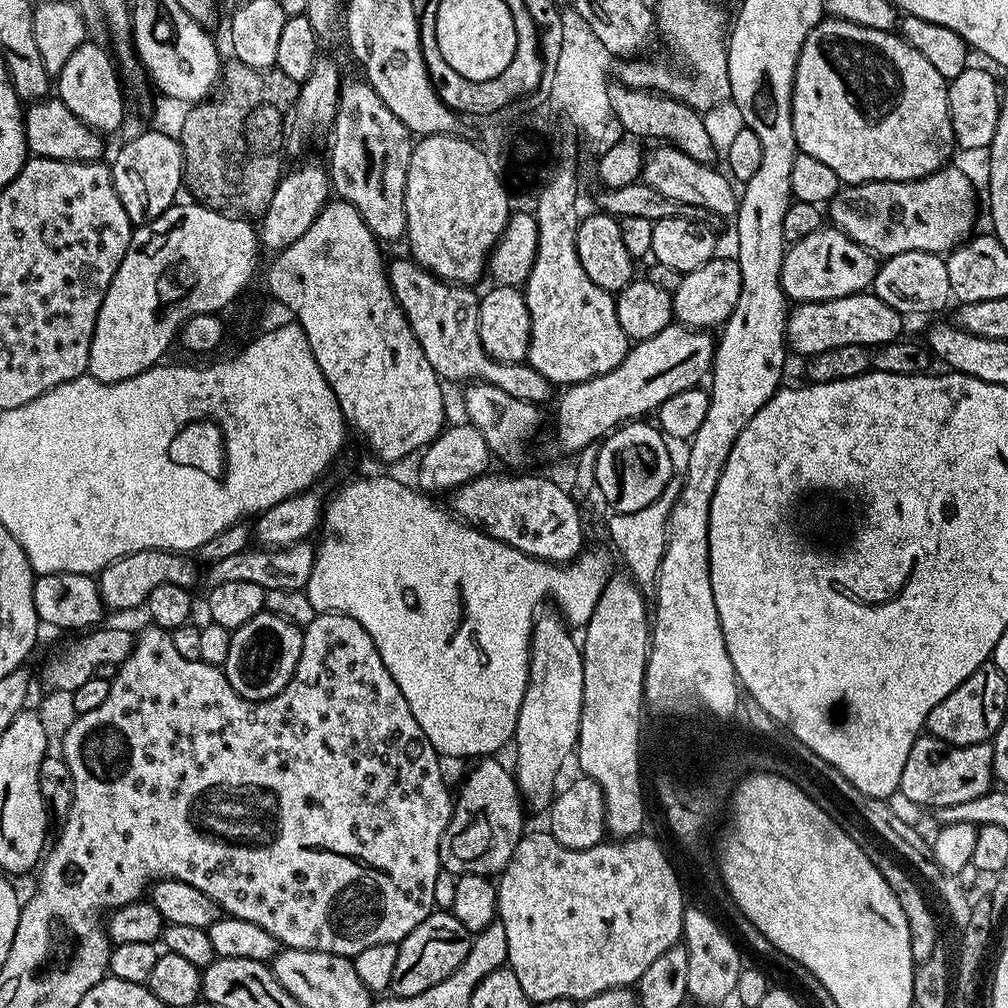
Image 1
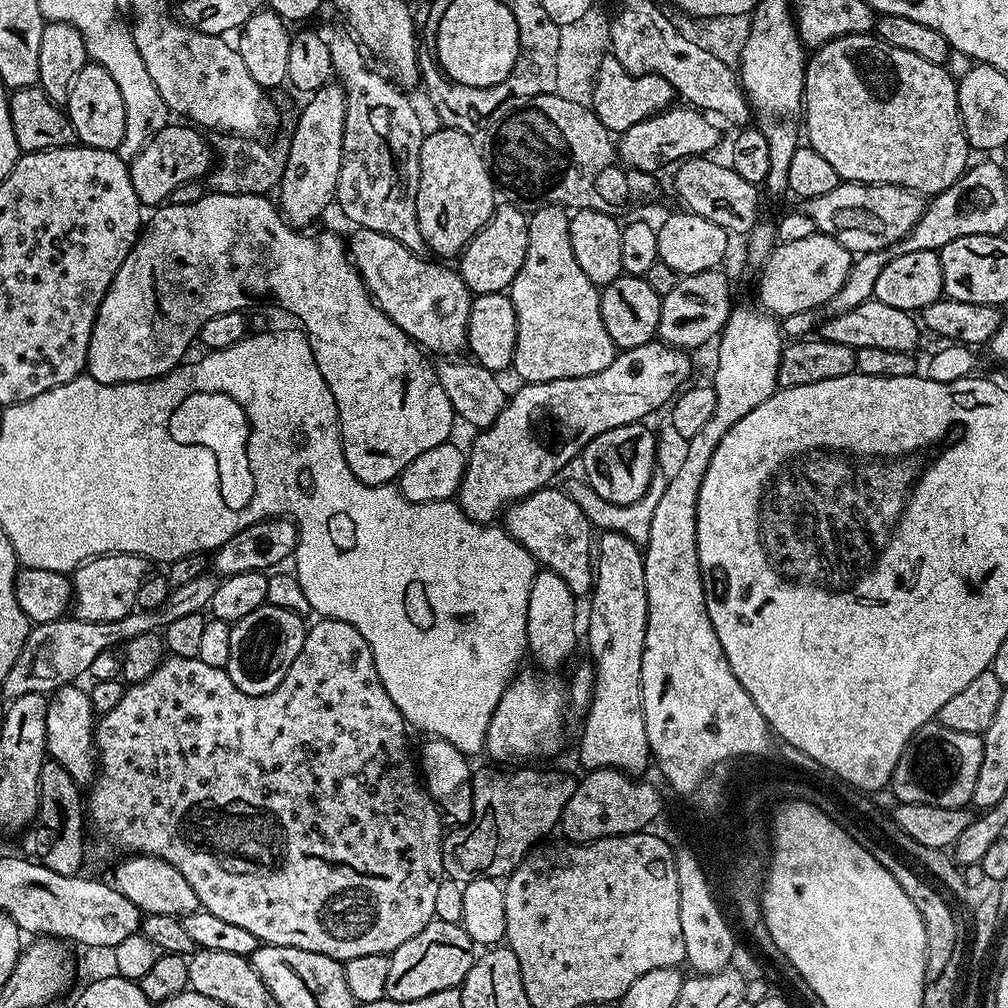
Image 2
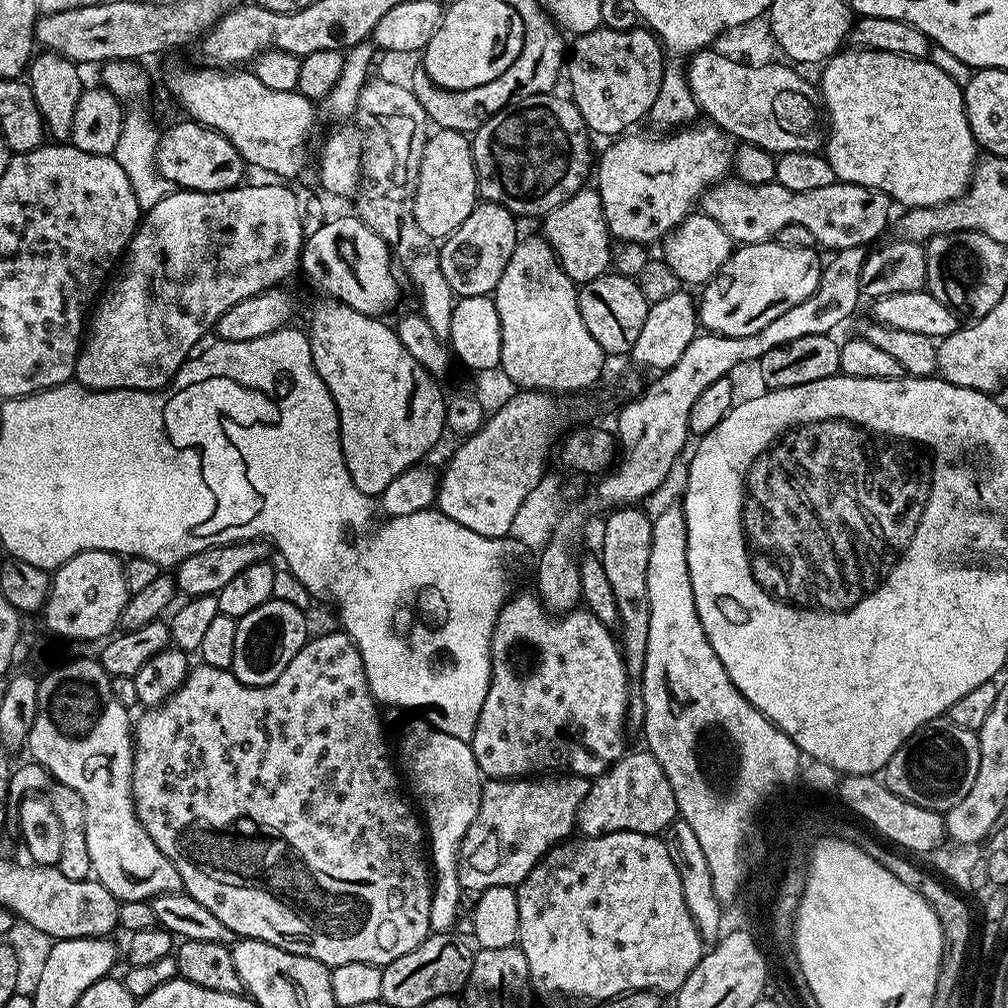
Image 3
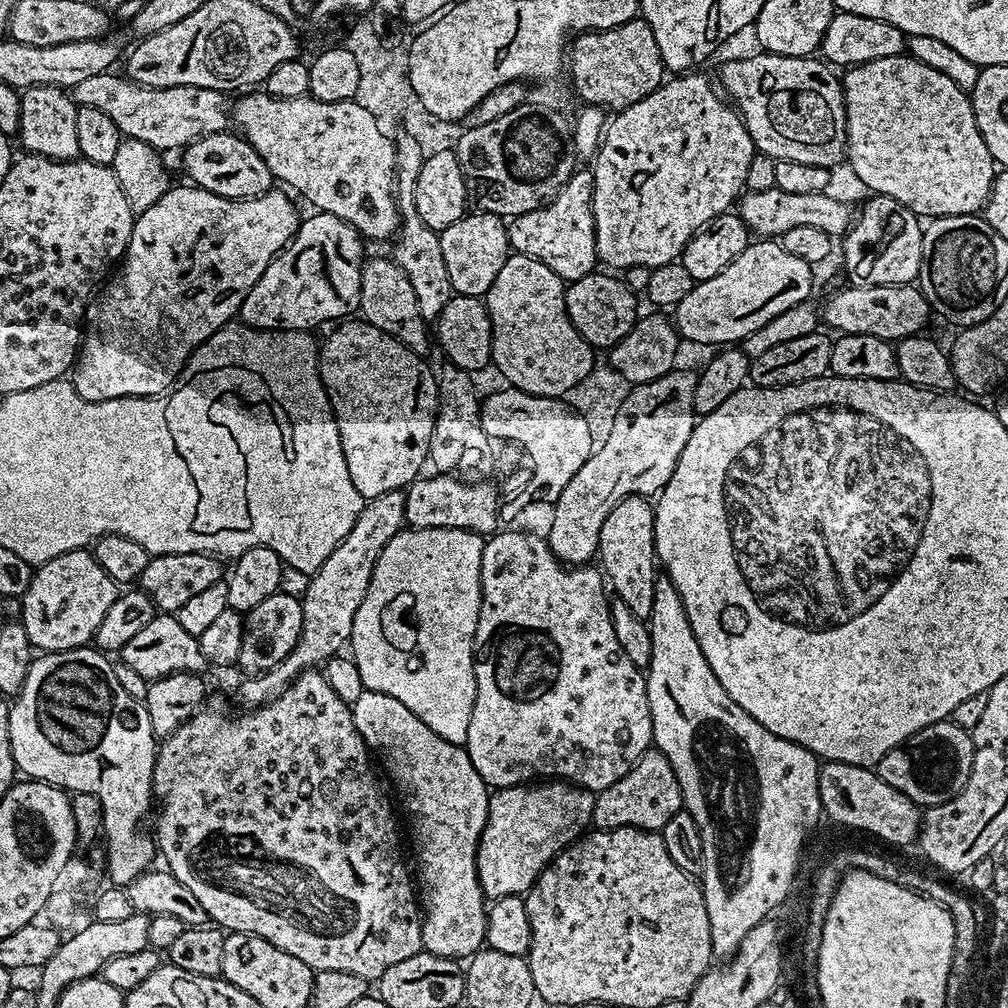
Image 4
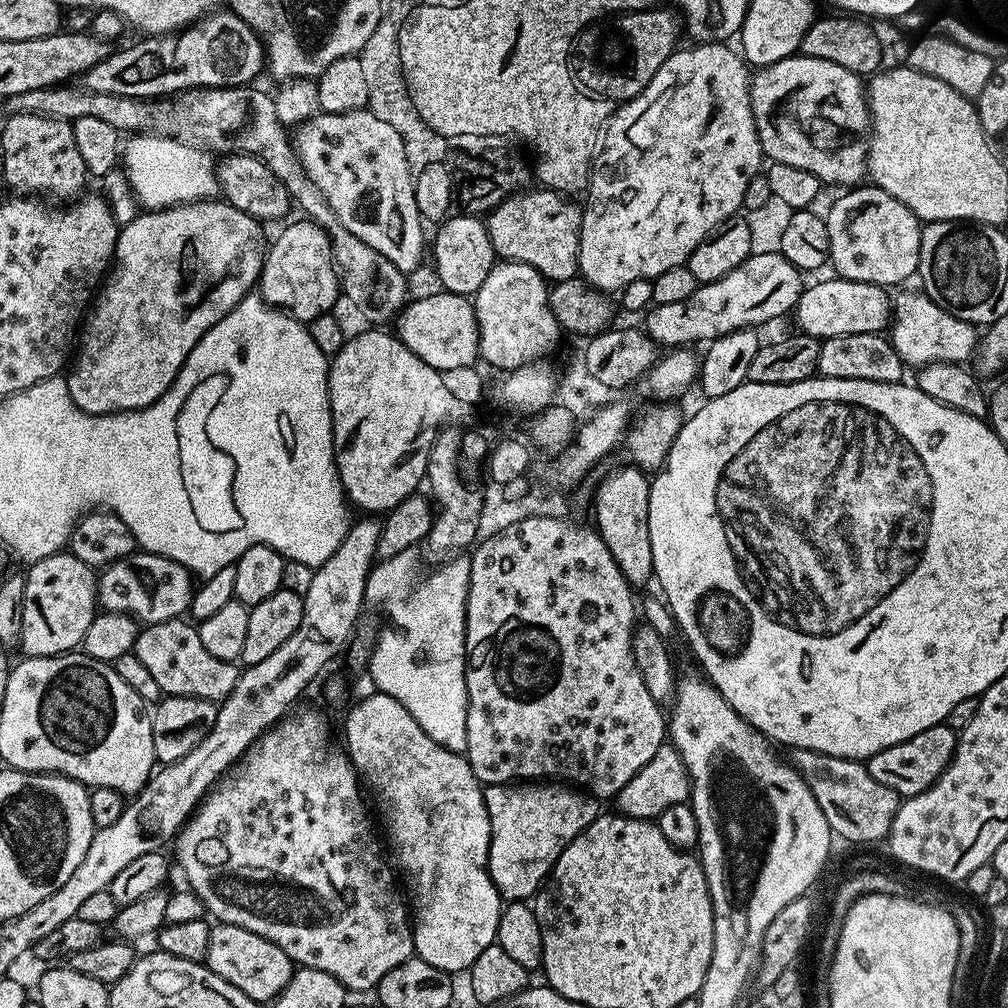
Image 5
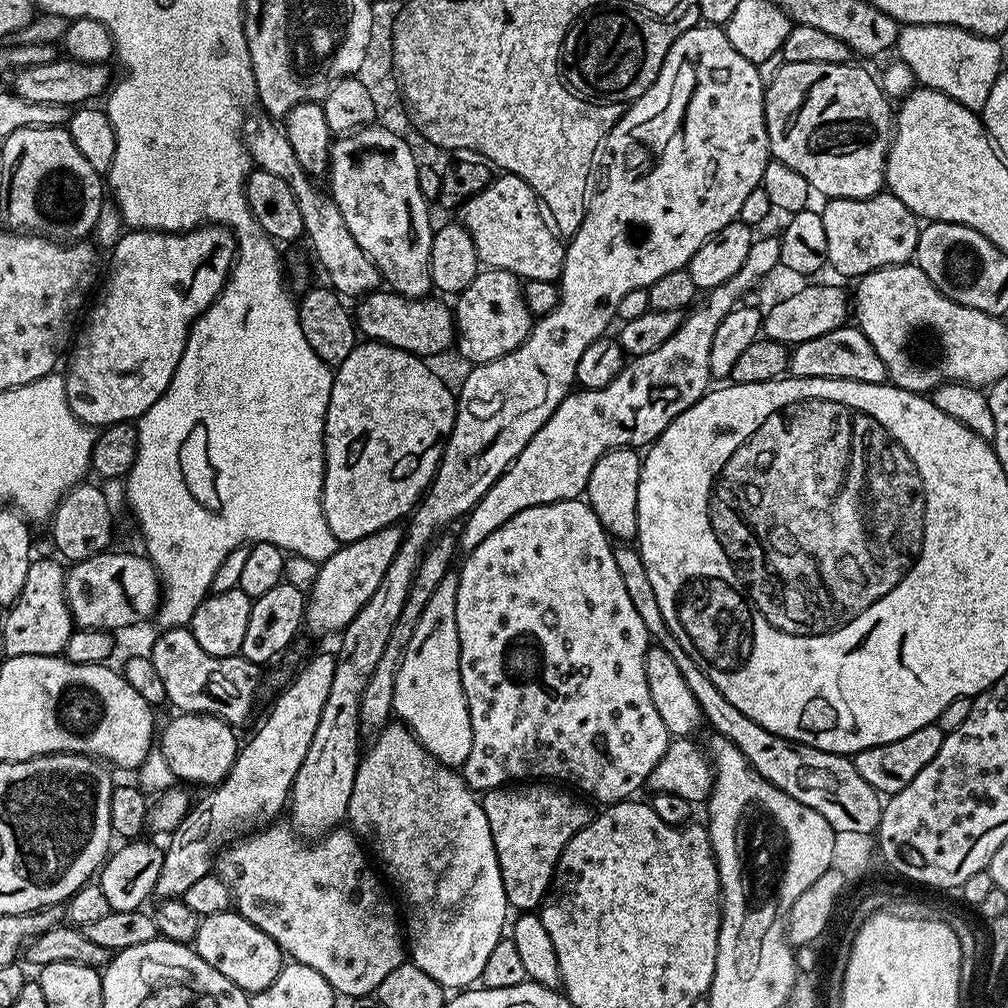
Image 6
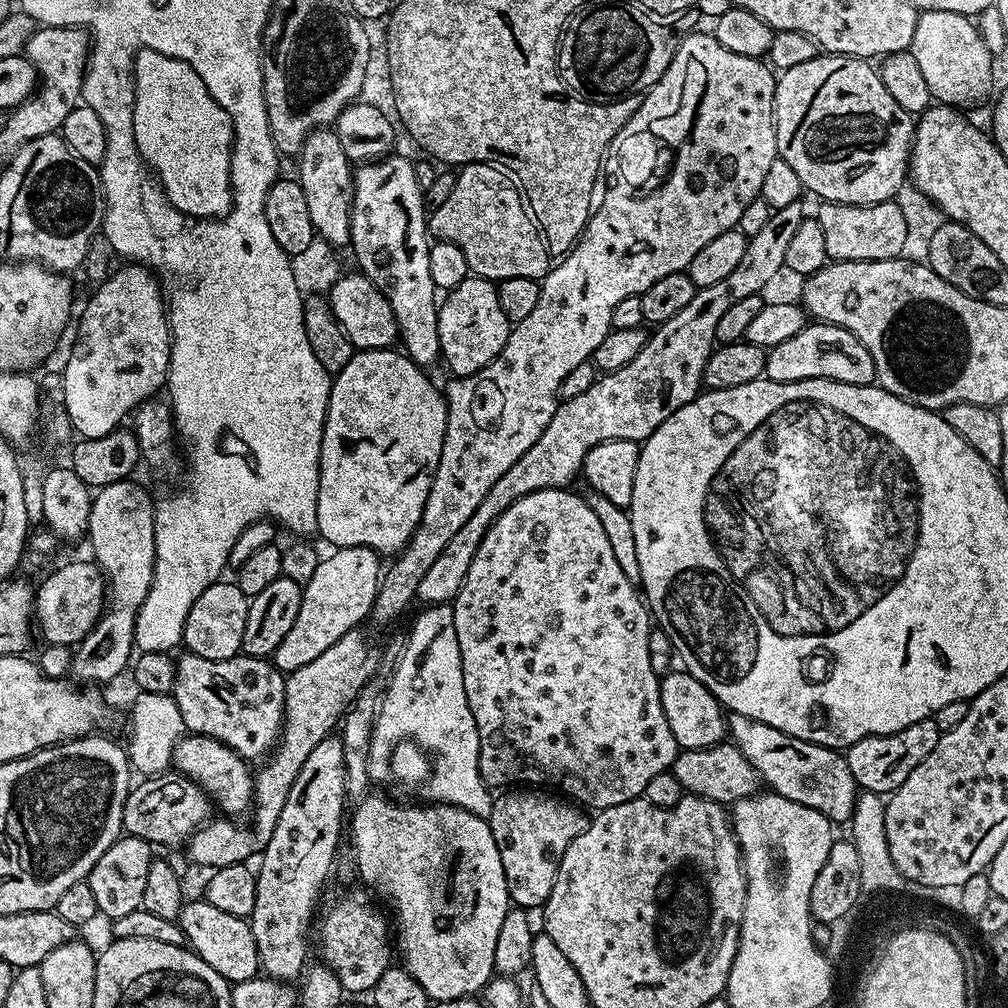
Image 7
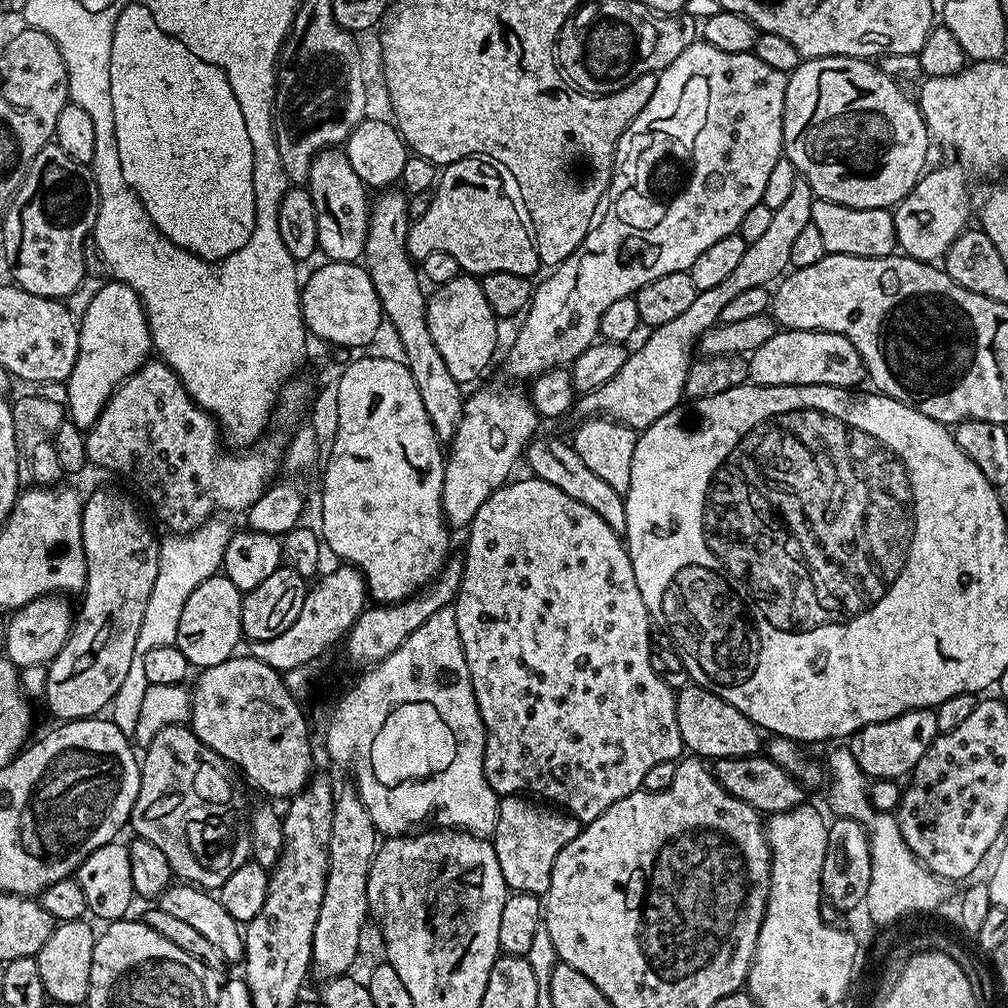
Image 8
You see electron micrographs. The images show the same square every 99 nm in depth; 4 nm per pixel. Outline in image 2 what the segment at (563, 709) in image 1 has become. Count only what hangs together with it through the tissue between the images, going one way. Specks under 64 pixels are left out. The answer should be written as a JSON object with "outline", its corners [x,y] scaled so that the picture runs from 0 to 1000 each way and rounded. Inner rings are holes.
{"outline":[[[533,566],[526,581],[526,597],[522,601],[522,629],[524,647],[537,659],[537,664],[554,662],[570,645],[571,599],[573,593],[565,585],[562,573],[552,567]]]}

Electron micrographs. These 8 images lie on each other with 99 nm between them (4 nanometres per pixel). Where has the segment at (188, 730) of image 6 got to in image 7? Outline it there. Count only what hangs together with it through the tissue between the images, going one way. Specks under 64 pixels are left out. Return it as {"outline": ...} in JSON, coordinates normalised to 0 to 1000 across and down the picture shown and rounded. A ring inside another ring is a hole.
{"outline":[[[184,728],[173,740],[171,757],[174,765],[191,774],[196,781],[206,788],[207,795],[218,797],[219,807],[230,812],[238,812],[252,798],[252,770],[248,765],[247,755],[238,750],[231,742],[224,740],[211,730]]]}

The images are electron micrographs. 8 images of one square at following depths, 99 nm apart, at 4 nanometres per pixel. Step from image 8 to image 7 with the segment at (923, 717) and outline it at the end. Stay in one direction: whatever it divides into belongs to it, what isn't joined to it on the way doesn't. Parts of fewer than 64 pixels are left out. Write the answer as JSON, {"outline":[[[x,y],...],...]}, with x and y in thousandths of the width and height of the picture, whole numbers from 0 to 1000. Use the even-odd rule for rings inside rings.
{"outline":[[[925,712],[907,716],[907,720],[899,720],[899,724],[891,724],[887,728],[860,730],[839,743],[841,763],[856,785],[884,788],[899,776],[899,772],[903,772],[903,764],[907,764],[907,760],[911,760],[927,740],[931,740],[933,730],[934,726]]]}

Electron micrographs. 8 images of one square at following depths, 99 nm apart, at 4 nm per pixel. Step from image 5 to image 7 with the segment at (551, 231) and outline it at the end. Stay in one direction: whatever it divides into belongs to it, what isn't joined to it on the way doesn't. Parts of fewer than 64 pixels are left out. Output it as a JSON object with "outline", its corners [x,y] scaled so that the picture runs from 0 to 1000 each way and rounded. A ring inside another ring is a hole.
{"outline":[[[483,161],[459,164],[459,166],[451,172],[451,176],[452,180],[446,188],[446,196],[442,196],[442,200],[438,200],[438,204],[429,206],[427,213],[424,215],[426,231],[428,231],[433,238],[441,238],[450,244],[454,244],[454,248],[458,248],[458,252],[462,252],[464,268],[469,274],[476,274],[479,278],[489,280],[495,280],[502,276],[526,276],[527,278],[539,279],[540,275],[543,274],[546,269],[546,261],[544,262],[544,258],[546,259],[546,251],[544,249],[544,243],[541,242],[539,233],[527,209],[522,205],[522,198],[518,193],[518,184],[516,180],[501,170],[501,168]]]}

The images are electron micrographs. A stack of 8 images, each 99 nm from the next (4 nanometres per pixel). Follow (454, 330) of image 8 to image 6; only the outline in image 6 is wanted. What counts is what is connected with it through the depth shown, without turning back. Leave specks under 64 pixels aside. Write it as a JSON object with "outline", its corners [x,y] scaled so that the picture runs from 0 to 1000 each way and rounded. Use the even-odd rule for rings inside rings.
{"outline":[[[480,266],[466,280],[462,288],[458,288],[450,301],[452,315],[451,344],[465,358],[465,362],[481,361],[487,357],[506,351],[524,334],[530,314],[524,309],[520,299],[520,288],[516,275],[502,268]]]}

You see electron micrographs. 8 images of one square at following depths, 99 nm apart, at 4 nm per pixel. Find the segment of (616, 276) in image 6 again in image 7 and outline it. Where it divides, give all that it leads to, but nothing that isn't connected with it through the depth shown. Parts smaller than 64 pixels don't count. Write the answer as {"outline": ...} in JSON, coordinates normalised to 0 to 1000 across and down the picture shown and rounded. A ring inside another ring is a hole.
{"outline":[[[687,32],[684,36],[680,35],[676,39],[661,73],[657,73],[653,82],[643,88],[641,94],[636,98],[635,108],[625,117],[625,121],[621,121],[621,125],[617,125],[615,132],[604,143],[601,156],[603,188],[600,188],[596,198],[594,195],[587,213],[583,215],[583,222],[567,249],[553,261],[556,262],[553,266],[551,263],[540,275],[536,283],[534,304],[530,304],[530,308],[526,308],[526,312],[522,312],[522,315],[518,315],[518,319],[510,322],[504,330],[502,343],[498,343],[498,347],[478,367],[465,373],[445,376],[444,389],[442,385],[444,399],[442,435],[438,438],[435,466],[429,475],[427,490],[423,494],[423,502],[419,506],[419,514],[415,518],[411,530],[390,555],[394,556],[386,563],[384,561],[383,566],[380,568],[377,584],[373,586],[371,601],[367,608],[370,616],[373,614],[377,619],[385,619],[388,615],[395,614],[404,605],[405,598],[413,595],[415,577],[419,577],[423,565],[427,565],[428,560],[435,555],[435,550],[438,550],[442,538],[446,538],[446,534],[450,534],[451,528],[464,517],[470,510],[470,506],[474,506],[474,498],[478,498],[478,494],[482,494],[486,482],[490,482],[490,478],[494,474],[498,474],[498,470],[502,470],[502,466],[506,466],[506,462],[510,462],[510,458],[514,458],[514,454],[518,454],[518,450],[522,450],[522,446],[526,446],[526,442],[530,442],[530,438],[534,438],[538,427],[542,427],[546,415],[552,410],[554,390],[562,371],[565,371],[565,367],[569,367],[572,363],[584,360],[589,347],[593,347],[593,343],[597,343],[597,335],[601,335],[601,331],[607,328],[609,304],[613,304],[613,300],[617,300],[617,296],[635,295],[641,288],[641,284],[649,284],[649,280],[653,280],[653,276],[661,276],[661,272],[680,269],[684,260],[688,256],[688,252],[692,252],[692,248],[696,248],[696,244],[700,244],[700,240],[712,236],[712,232],[727,229],[733,223],[736,208],[740,208],[740,204],[744,204],[744,200],[748,200],[754,194],[756,180],[764,170],[764,161],[772,158],[770,149],[770,81],[771,76],[768,74],[767,68],[757,59],[728,54],[728,50],[720,50],[720,46],[716,46],[716,42],[712,42],[709,35],[702,33],[701,36],[698,32]],[[336,729],[324,730],[315,740],[312,740],[308,752],[296,764],[296,772],[292,772],[292,780],[288,780],[288,789],[284,792],[284,800],[280,800],[280,808],[276,808],[276,815],[272,819],[272,827],[268,827],[268,835],[261,845],[257,846],[258,861],[254,865],[254,890],[252,903],[248,910],[252,935],[256,942],[259,961],[275,974],[290,974],[303,963],[302,951],[306,948],[306,920],[311,920],[310,904],[313,901],[313,892],[329,865],[329,856],[333,853],[333,840],[337,837],[337,824],[343,821],[343,806],[341,798],[345,794],[343,788],[343,748],[339,746]]]}

